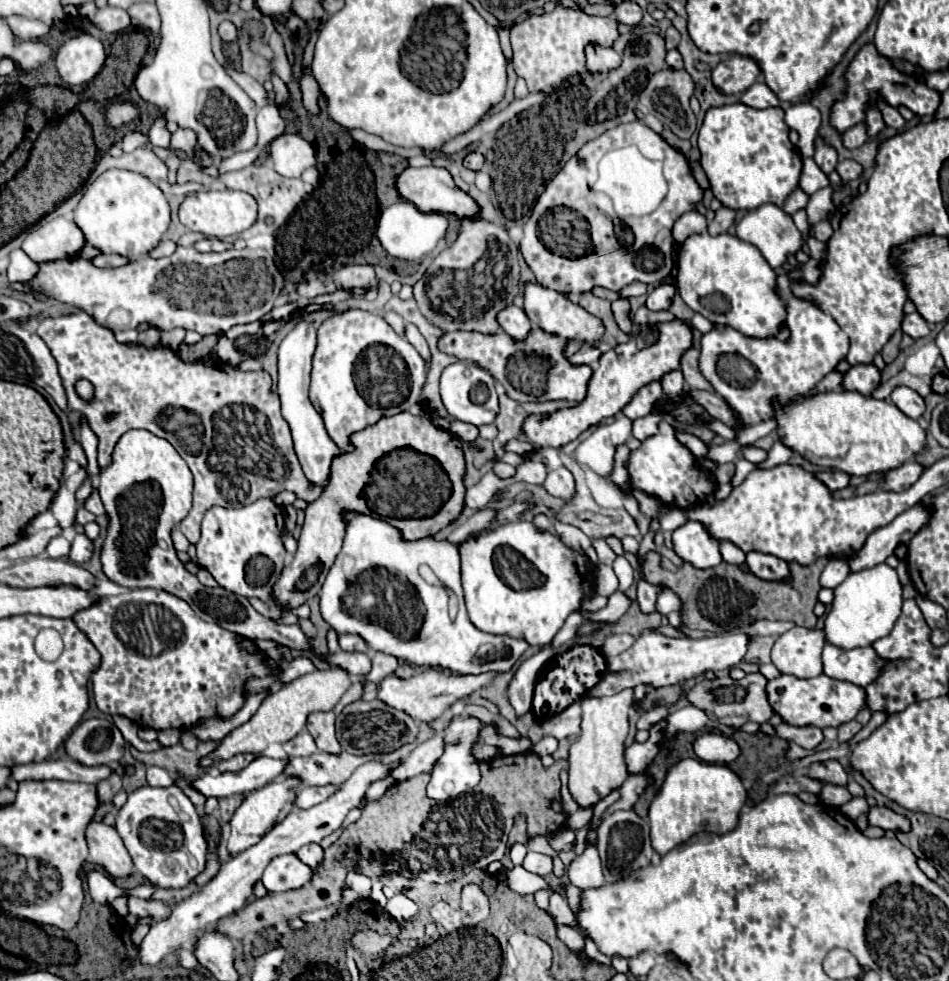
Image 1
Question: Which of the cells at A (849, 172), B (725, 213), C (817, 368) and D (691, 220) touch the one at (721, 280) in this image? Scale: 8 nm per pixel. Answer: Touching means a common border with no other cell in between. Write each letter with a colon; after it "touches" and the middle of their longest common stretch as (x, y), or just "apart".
A: apart
B: touches (717, 234)
C: touches (742, 332)
D: touches (690, 235)

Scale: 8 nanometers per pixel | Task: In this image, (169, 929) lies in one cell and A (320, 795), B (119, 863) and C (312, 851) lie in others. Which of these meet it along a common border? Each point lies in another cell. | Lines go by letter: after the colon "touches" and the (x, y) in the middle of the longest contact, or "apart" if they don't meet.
A: touches (318, 803)
B: apart
C: touches (307, 844)

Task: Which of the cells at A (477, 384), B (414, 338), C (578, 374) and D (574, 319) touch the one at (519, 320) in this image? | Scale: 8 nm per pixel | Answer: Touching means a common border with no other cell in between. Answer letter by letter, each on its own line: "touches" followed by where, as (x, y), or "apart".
A: apart
B: apart
C: touches (515, 338)
D: touches (527, 316)

